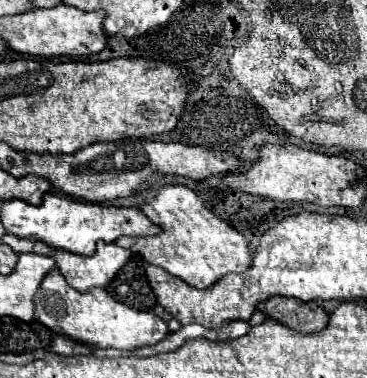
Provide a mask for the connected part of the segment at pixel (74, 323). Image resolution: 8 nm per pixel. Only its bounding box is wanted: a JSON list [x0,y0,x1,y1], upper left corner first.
[34,268,170,350]

